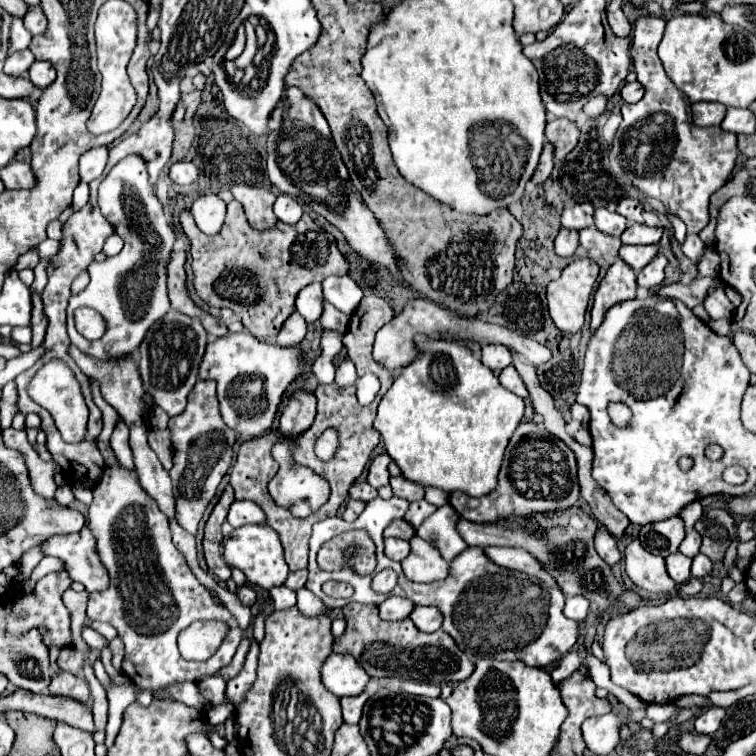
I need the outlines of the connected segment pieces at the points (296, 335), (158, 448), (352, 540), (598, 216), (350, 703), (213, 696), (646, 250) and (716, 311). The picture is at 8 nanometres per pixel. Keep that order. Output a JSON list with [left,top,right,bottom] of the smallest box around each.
[[276,312,306,346],[148,430,174,470],[318,530,356,570],[594,208,628,236],[340,692,368,724],[198,676,226,704],[620,244,658,272],[704,288,734,320]]

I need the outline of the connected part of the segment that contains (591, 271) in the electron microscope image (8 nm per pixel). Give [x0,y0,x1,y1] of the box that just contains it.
[548,258,598,334]

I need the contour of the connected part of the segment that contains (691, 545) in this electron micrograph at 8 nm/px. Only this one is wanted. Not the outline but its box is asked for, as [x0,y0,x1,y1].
[680,530,702,556]

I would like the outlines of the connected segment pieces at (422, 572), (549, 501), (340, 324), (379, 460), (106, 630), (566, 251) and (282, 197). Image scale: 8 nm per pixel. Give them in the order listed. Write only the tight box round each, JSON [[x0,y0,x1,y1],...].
[[401,535,450,582],[450,422,580,522],[320,302,350,336],[368,454,392,488],[85,618,118,642],[554,228,578,256],[274,194,304,224]]

